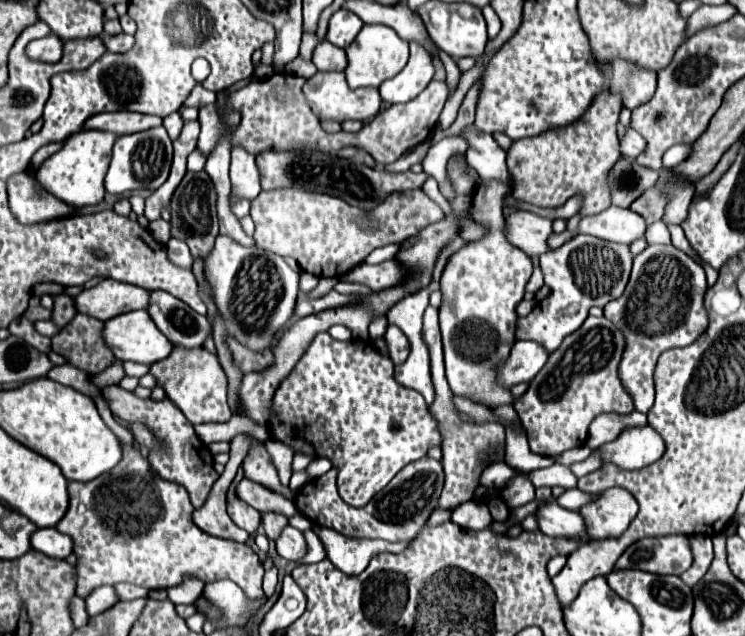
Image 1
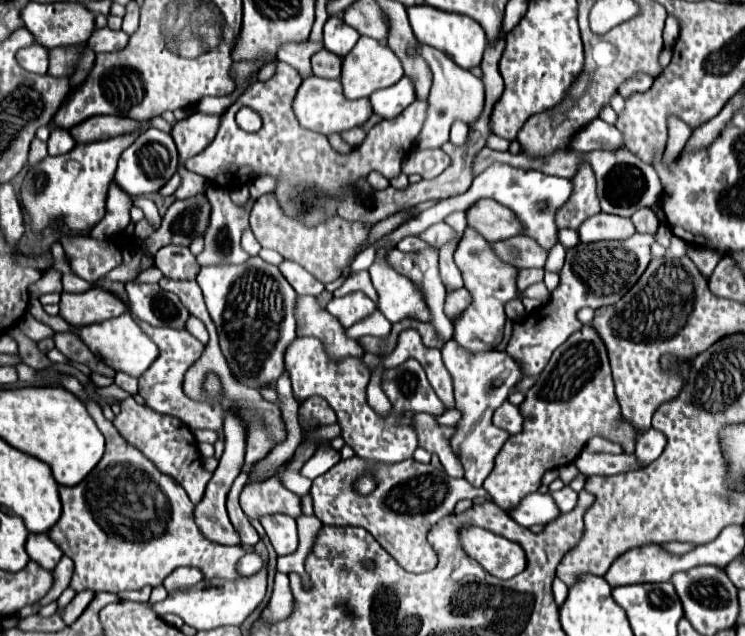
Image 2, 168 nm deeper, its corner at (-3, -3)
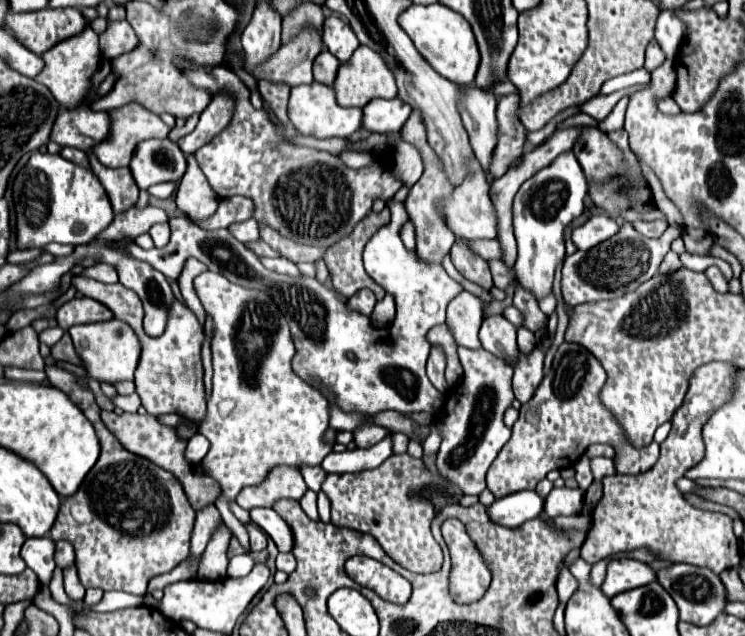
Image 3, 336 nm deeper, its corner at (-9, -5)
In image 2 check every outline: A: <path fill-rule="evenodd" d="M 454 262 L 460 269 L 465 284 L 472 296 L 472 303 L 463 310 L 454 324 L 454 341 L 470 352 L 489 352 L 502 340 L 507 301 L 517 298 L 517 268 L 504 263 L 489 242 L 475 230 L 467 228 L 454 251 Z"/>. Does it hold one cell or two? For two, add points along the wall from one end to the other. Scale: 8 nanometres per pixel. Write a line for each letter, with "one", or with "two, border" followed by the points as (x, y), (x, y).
A: one

